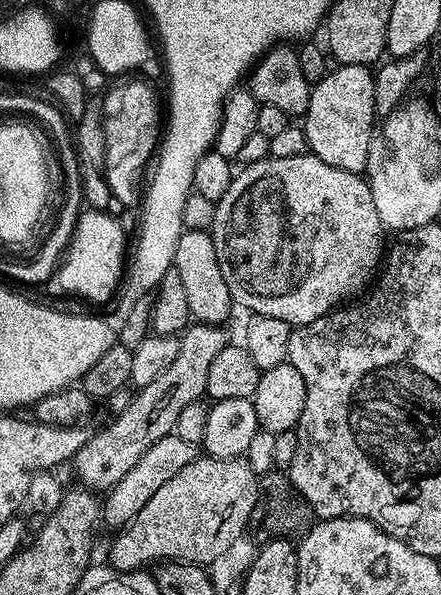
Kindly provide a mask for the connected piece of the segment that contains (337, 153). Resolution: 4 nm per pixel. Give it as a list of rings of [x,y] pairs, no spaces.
[[[344,63],[312,86],[307,112],[301,117],[301,126],[307,138],[307,151],[325,161],[325,165],[345,169],[354,175],[366,172],[370,143],[377,127],[373,105],[374,80],[370,66]]]

